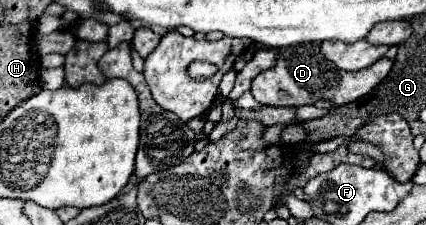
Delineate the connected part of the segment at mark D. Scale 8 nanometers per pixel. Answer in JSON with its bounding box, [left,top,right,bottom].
[250,43,392,107]

